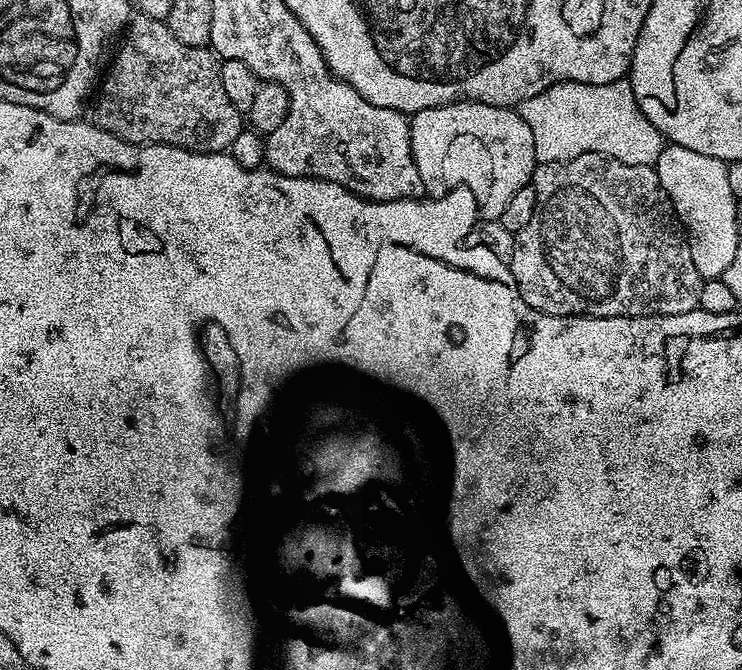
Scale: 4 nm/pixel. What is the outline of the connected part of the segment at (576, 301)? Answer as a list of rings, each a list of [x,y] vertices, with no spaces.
[[[587,152],[578,154],[578,158],[562,162],[537,163],[531,185],[536,192],[534,218],[526,222],[522,231],[515,233],[514,254],[510,261],[516,286],[531,308],[537,308],[539,312],[551,316],[669,316],[695,312],[699,309],[705,279],[700,276],[698,266],[694,266],[692,245],[686,235],[686,229],[681,224],[666,190],[662,190],[662,182],[658,182],[655,167],[630,166],[621,160],[603,156],[601,152]]]

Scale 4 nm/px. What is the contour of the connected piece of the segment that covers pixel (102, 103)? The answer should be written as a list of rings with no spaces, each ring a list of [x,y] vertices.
[[[143,14],[129,19],[123,33],[124,45],[116,52],[116,61],[108,77],[99,85],[100,97],[96,100],[97,128],[106,130],[131,144],[173,144],[202,152],[222,152],[231,149],[234,138],[242,130],[242,114],[230,102],[222,86],[217,57],[207,47],[186,46],[178,42],[163,20]]]

